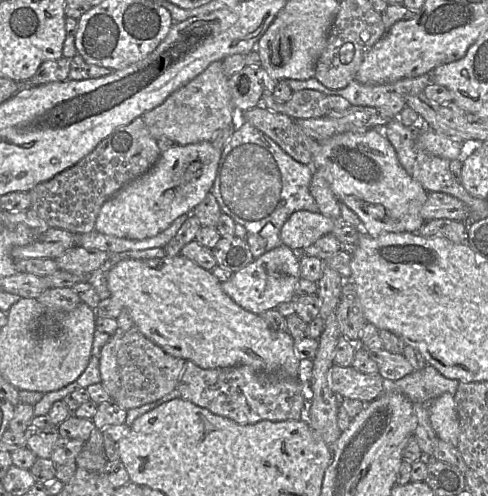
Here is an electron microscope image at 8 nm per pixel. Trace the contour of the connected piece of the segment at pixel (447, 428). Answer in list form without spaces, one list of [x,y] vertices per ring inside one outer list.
[[[443,393],[427,405],[431,427],[437,437],[455,447],[459,439],[459,419],[454,395]]]

